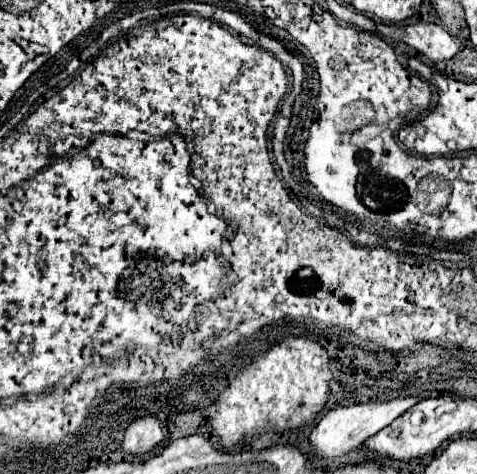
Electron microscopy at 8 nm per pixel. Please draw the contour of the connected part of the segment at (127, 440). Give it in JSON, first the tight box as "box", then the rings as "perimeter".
{"box":[123,416,163,454],"perimeter":[[[155,416],[135,418],[123,438],[123,450],[129,454],[147,454],[163,440],[163,432],[159,420]]]}

